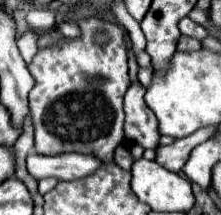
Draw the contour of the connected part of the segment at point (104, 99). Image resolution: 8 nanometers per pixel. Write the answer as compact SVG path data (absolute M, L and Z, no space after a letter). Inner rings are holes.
M100 17L80 19L78 27L82 35L78 39L60 39L52 47L44 47L36 53L28 65L34 77L34 89L30 91L30 111L34 125L34 151L40 155L60 155L68 151L92 153L104 163L112 161L114 149L124 141L124 93L128 89L128 63L126 63L126 31L114 23ZM94 29L108 29L110 43L98 47L94 43Z

